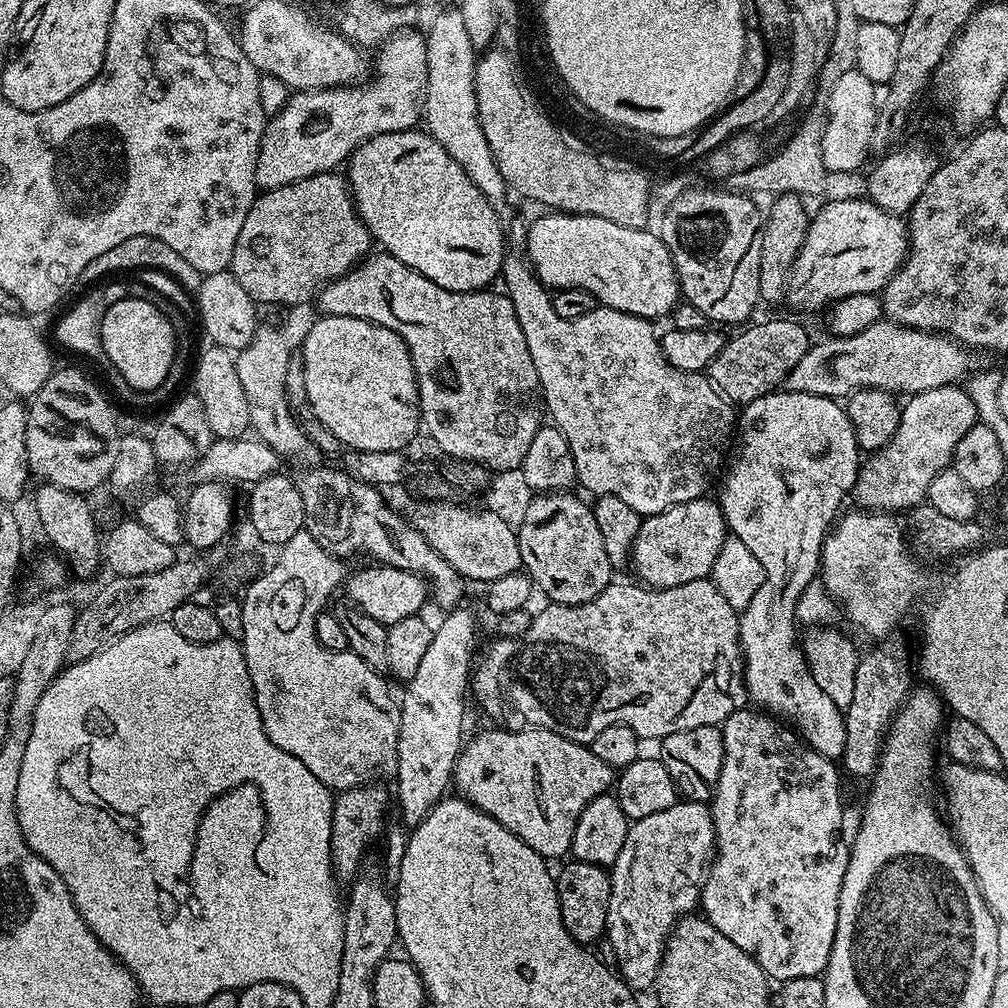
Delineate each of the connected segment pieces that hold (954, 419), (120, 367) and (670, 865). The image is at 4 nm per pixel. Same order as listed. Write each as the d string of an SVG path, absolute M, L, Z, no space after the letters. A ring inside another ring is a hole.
M955 384L918 392L905 400L894 438L859 466L854 497L861 509L896 514L899 508L916 508L927 497L934 474L951 465L962 434L978 422L974 402L963 387Z
M127 299L114 301L105 310L102 318L101 334L102 346L115 371L120 373L129 385L139 390L157 388L162 381L170 374L169 365L174 362L176 350L176 334L169 329L168 320L161 316L156 308L152 308L150 302Z
M681 799L670 810L649 814L647 818L629 823L626 842L618 858L610 865L612 893L608 904L606 941L616 955L615 967L621 980L637 994L651 989L662 962L664 943L668 941L669 925L664 925L664 916L679 918L687 916L699 905L700 889L710 867L716 846L716 831L712 825L712 813L704 802Z

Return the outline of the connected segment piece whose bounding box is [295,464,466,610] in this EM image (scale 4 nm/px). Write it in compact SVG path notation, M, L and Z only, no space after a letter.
M316 464L313 468L306 469L301 476L295 477L295 482L304 503L304 527L312 533L312 537L316 539L318 546L322 546L322 550L341 558L349 558L348 556L354 555L355 552L369 552L381 565L401 568L407 572L418 572L424 577L430 589L431 599L437 600L444 610L451 610L463 601L460 599L463 598L466 587L464 577L458 574L458 570L454 570L454 566L450 566L450 562L446 562L446 558L442 558L442 554L438 554L438 550L434 550L434 546L430 546L430 542L426 542L426 538L422 538L422 534L412 523L405 517L403 520L384 501L385 493L381 489L354 478L349 472L344 471L343 467L327 468L324 464Z

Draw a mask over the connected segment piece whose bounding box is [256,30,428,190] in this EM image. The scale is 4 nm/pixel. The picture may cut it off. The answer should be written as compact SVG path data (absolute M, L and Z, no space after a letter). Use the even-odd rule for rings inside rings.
M401 30L394 35L388 37L383 44L379 45L376 56L376 73L373 74L372 80L365 79L363 81L364 88L360 86L345 86L326 89L314 89L312 91L293 91L289 95L286 106L282 106L282 110L275 113L265 123L264 133L262 134L262 142L258 150L258 162L256 163L256 186L257 189L267 190L269 188L277 188L278 186L286 186L298 182L302 178L310 178L314 174L322 174L323 172L330 172L340 167L351 156L352 151L364 141L369 140L371 136L378 134L390 134L391 132L411 132L421 123L422 113L424 111L424 91L428 85L428 71L426 70L426 36L423 31L408 32L409 30Z

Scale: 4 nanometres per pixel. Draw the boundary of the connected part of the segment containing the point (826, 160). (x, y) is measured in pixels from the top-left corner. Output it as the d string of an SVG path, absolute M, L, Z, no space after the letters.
M851 68L834 82L828 103L828 121L822 134L822 162L829 173L856 172L863 166L864 159L872 152L877 111L878 88L866 74Z

